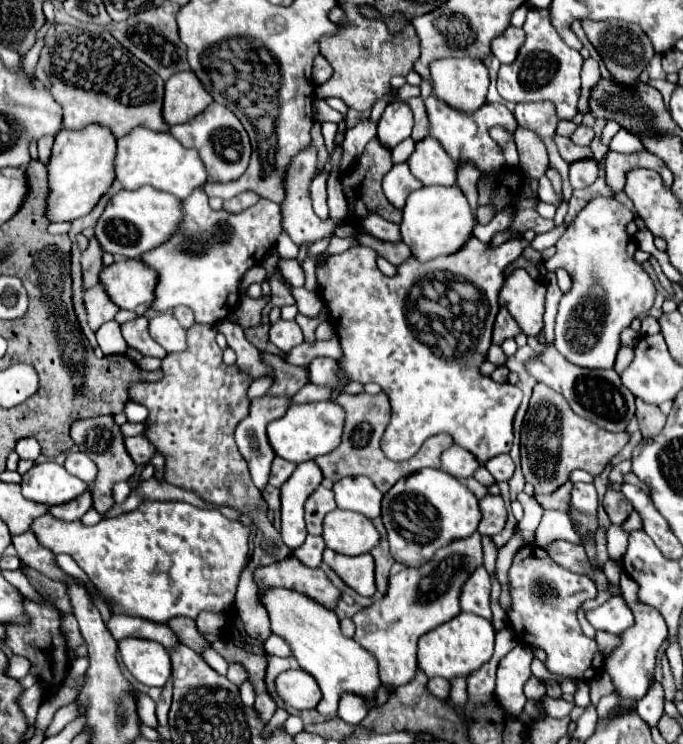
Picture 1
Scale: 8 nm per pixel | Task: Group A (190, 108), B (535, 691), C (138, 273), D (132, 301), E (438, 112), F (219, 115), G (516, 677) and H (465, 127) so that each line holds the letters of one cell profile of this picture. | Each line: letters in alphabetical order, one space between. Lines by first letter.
A
B
C D
E H
F
G

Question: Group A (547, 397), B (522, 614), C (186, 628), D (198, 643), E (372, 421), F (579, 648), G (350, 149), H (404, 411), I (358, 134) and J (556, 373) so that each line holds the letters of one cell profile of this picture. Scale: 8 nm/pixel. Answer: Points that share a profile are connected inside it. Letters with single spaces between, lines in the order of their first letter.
A
B F
C D
E
G I
H
J

